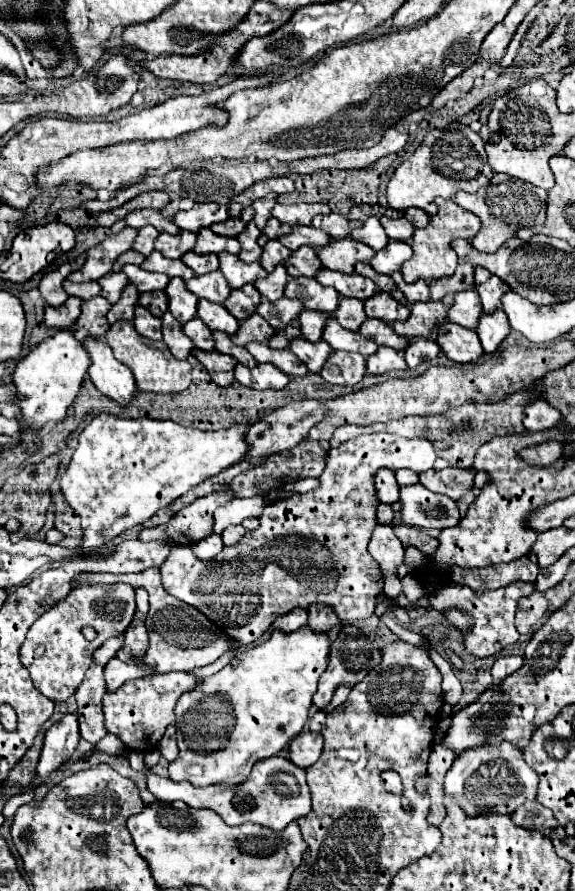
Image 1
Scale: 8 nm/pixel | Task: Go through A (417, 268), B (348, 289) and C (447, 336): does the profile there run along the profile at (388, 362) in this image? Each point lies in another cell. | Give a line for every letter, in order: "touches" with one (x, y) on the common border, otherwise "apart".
A: apart
B: apart
C: apart

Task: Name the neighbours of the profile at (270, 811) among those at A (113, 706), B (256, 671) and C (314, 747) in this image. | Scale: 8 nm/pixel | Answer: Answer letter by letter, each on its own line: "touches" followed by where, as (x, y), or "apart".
A: touches (136, 750)
B: touches (220, 783)
C: touches (294, 763)

